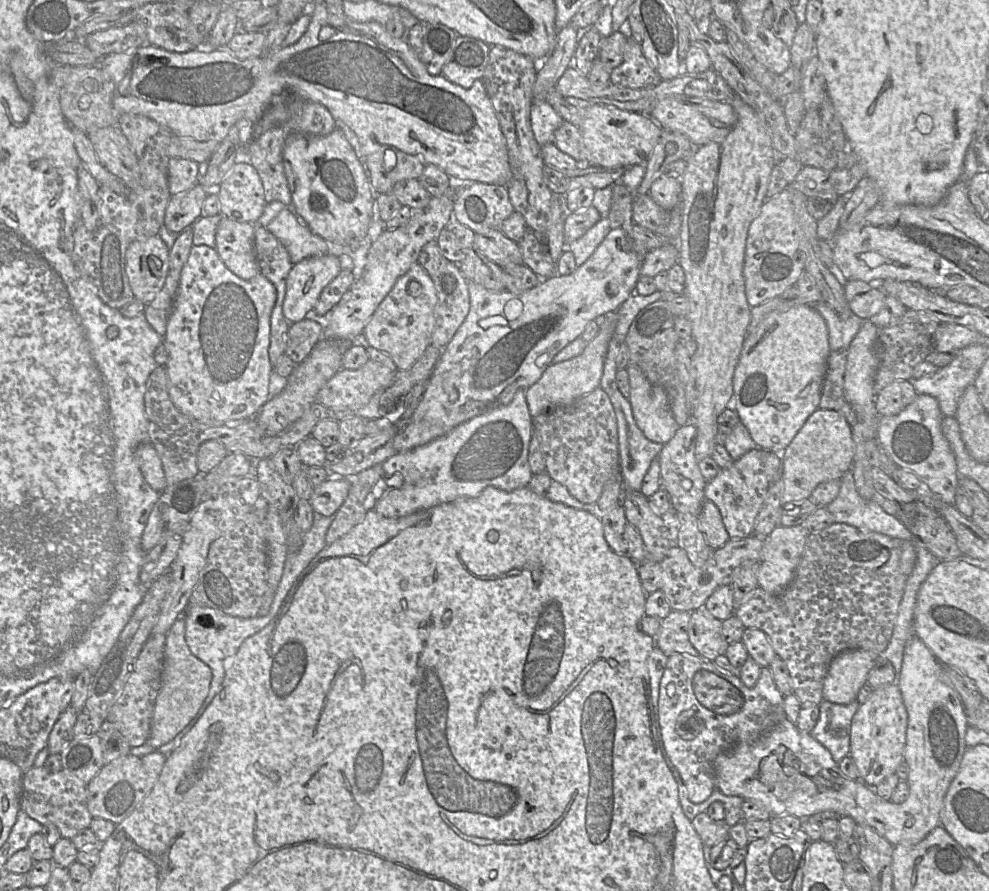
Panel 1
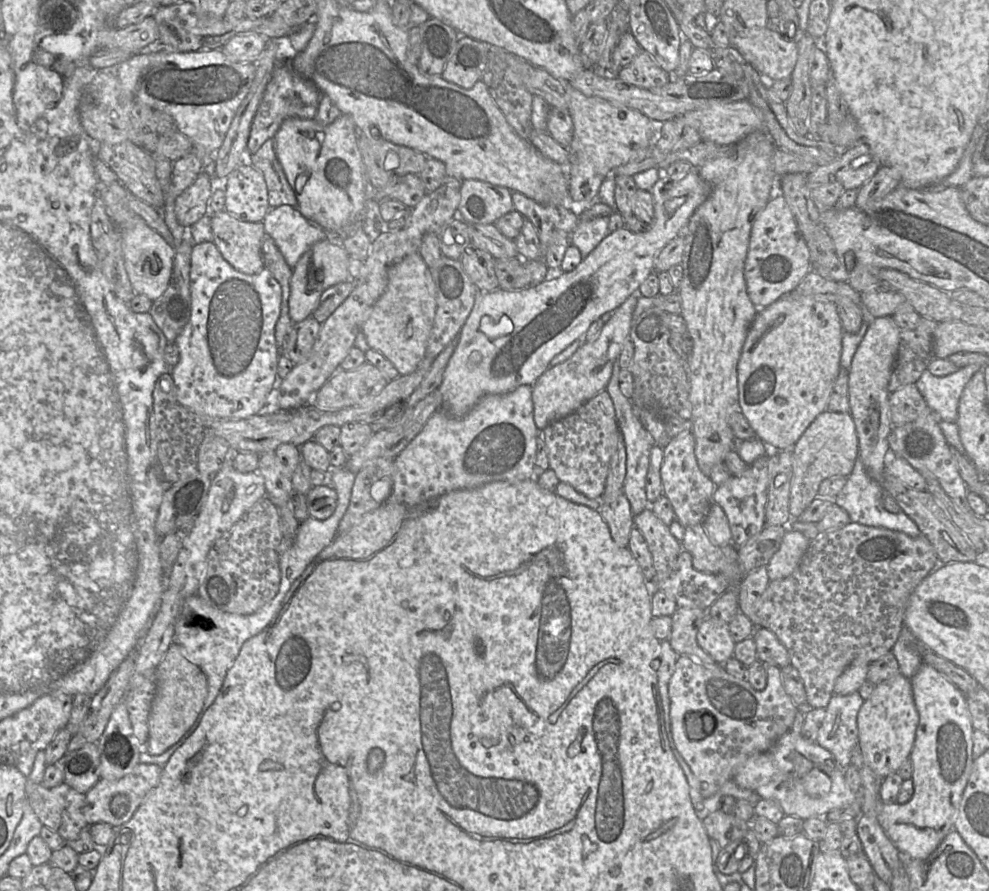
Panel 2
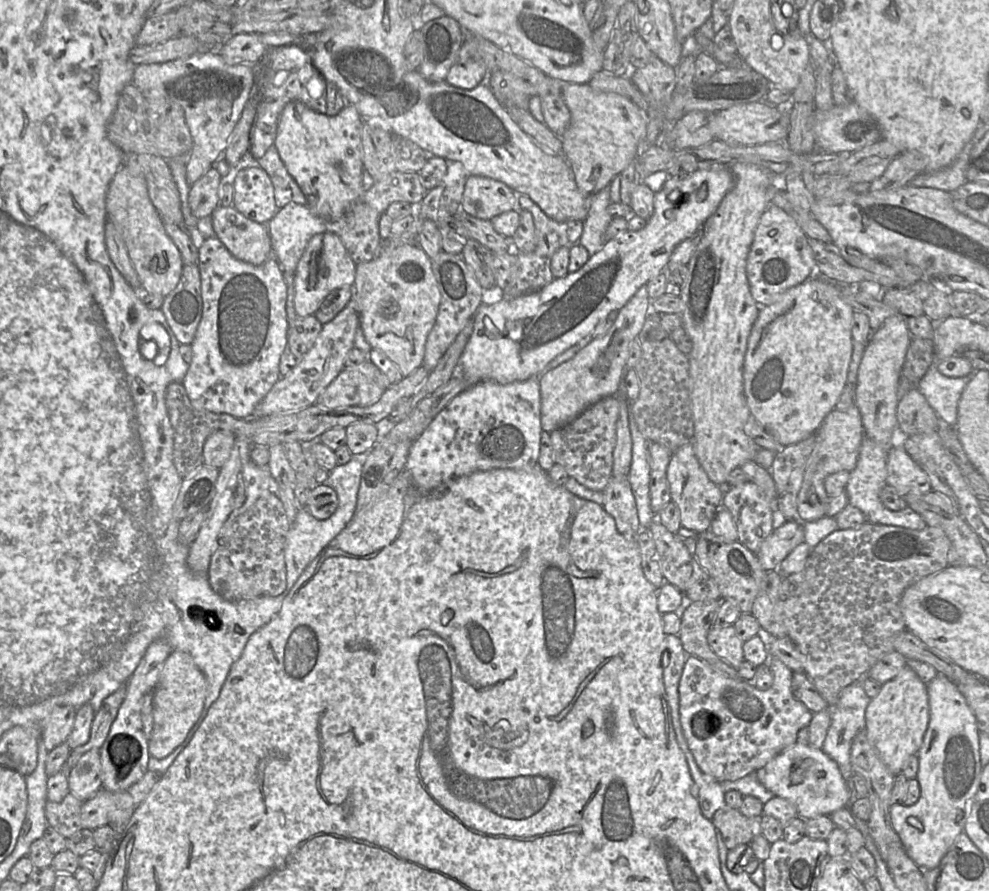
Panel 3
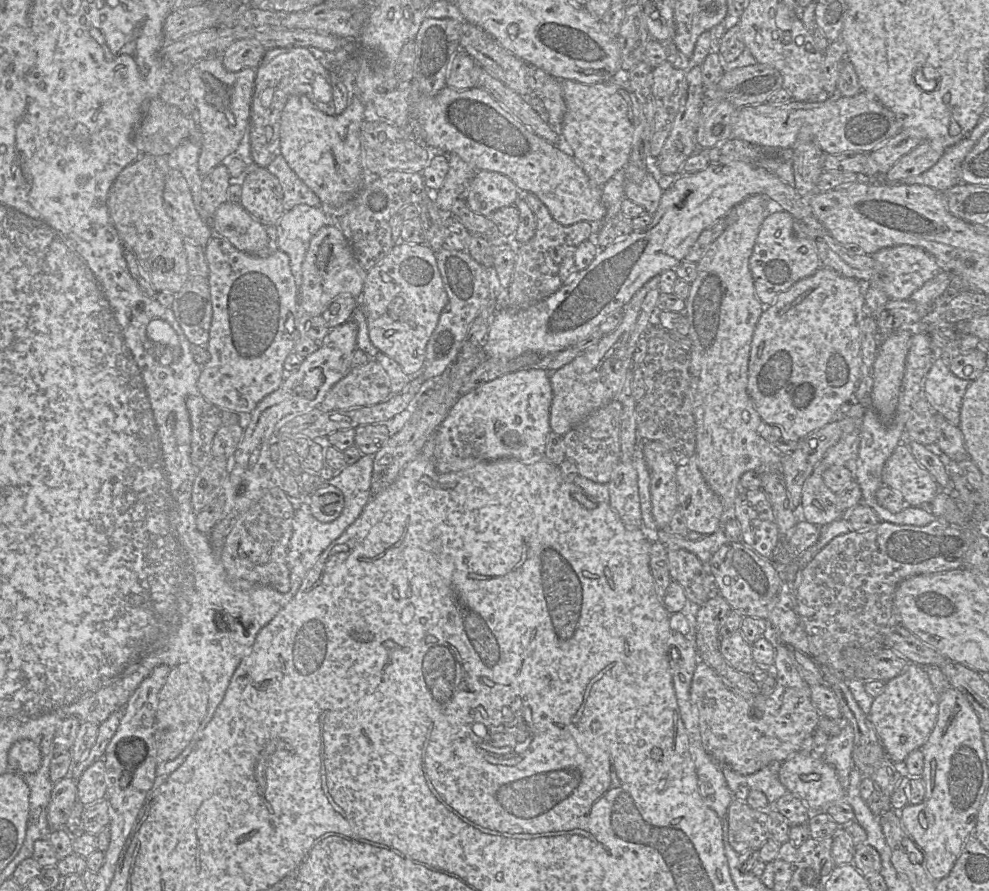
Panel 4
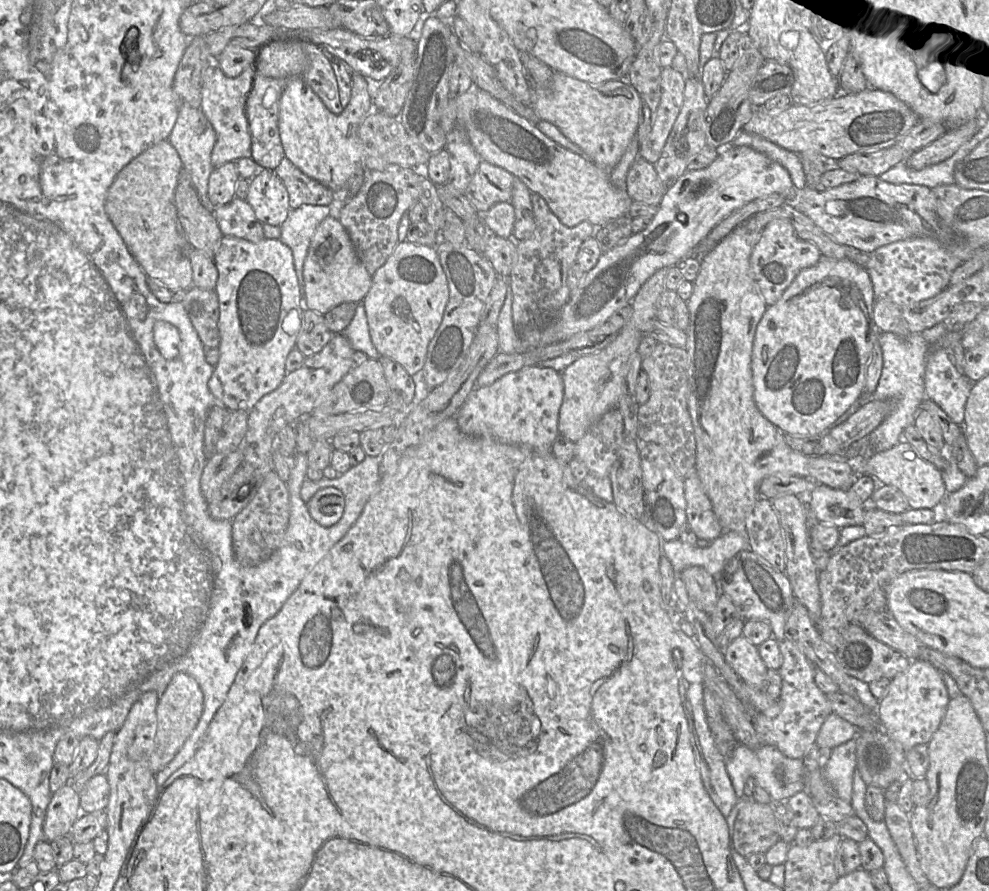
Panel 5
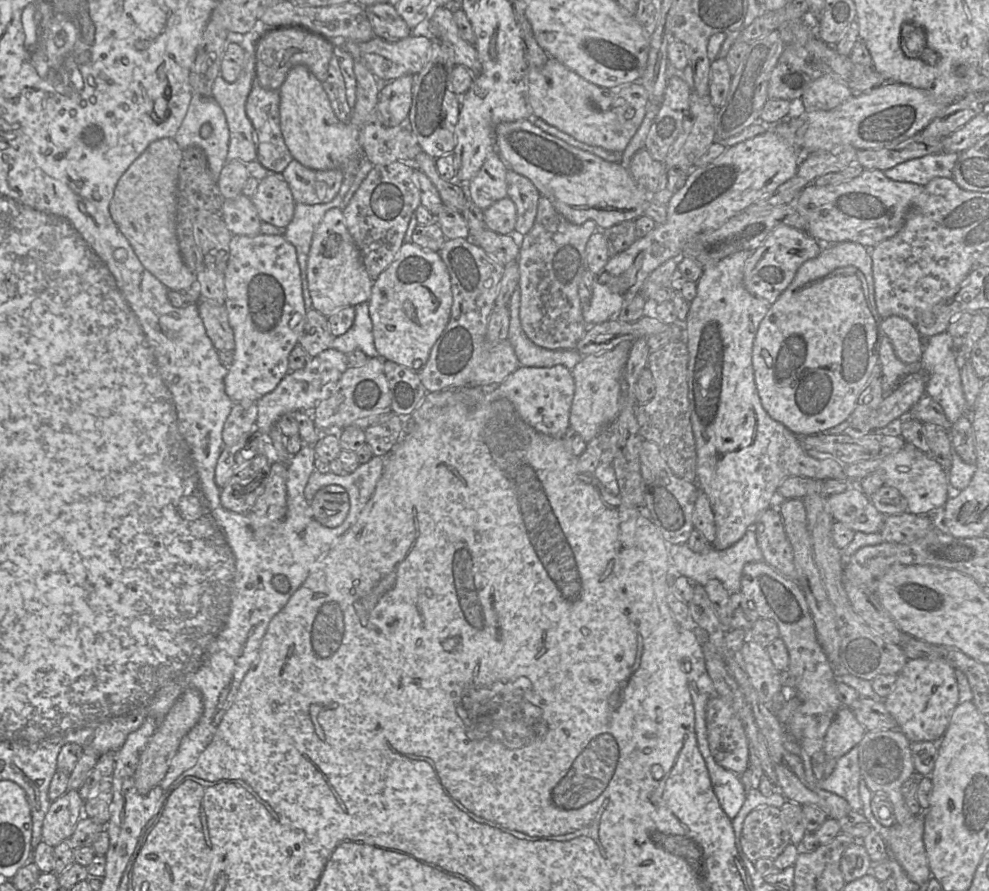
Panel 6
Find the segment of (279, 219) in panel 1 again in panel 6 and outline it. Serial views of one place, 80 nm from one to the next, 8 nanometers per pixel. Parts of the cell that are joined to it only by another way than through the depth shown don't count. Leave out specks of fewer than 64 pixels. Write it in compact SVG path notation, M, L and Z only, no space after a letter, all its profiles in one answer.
M344 173L341 188L336 197L329 203L315 205L296 204L293 219L284 229L284 237L297 251L306 311L312 309L312 300L307 282L307 261L313 235L327 211L333 208L341 208L355 175L356 173Z

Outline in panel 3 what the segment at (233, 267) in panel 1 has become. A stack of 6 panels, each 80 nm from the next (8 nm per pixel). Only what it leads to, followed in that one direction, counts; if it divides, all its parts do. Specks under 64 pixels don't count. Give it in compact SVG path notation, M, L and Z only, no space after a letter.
M218 206L212 214L212 228L228 251L238 260L258 266L273 256L267 225L248 219L233 206Z

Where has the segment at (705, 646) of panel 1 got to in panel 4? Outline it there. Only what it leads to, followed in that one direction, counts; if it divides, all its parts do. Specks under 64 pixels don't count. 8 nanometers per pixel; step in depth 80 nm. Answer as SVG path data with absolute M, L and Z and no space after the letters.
M740 631L721 638L719 648L726 662L739 672L751 675L758 666L752 657L751 644L744 639Z

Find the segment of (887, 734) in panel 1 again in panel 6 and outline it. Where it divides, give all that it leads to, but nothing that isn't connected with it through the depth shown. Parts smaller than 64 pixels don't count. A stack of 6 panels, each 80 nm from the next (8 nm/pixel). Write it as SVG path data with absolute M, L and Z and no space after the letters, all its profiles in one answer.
M909 659L897 674L892 692L883 700L886 709L911 743L938 742L945 734L951 716L960 703L956 670L941 659Z

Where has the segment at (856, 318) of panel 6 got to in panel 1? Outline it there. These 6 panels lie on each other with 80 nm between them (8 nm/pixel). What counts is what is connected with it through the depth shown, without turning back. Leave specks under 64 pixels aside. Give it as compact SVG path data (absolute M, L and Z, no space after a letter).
M807 304L797 305L787 311L770 312L753 332L748 332L743 343L739 361L733 377L733 402L734 409L739 415L741 423L747 428L757 448L776 452L782 459L785 449L803 427L807 419L819 409L822 395L823 382L827 371L828 357L831 353L827 324L823 316L812 306Z

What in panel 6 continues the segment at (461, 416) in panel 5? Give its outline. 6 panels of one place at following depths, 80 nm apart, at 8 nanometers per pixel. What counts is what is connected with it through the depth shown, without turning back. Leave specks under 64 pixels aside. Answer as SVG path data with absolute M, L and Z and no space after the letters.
M563 365L552 367L521 366L504 381L489 389L492 401L507 400L518 417L536 431L562 438L570 428L570 409L575 392L572 371Z

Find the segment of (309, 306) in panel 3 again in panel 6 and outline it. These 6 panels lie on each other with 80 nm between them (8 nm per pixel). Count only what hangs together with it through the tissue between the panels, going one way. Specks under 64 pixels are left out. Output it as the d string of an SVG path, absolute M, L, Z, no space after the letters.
M341 208L327 211L313 235L307 261L307 282L312 308L326 317L341 308L355 307L370 299L373 281L346 227Z

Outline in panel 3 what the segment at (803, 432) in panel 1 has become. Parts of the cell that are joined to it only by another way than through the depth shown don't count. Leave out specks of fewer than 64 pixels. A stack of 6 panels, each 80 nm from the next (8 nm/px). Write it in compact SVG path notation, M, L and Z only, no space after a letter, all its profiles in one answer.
M853 405L845 411L832 410L823 420L815 436L815 446L807 462L798 494L797 509L805 522L817 521L826 516L829 499L824 485L826 477L840 471L851 473L857 464L864 438L864 428L858 407Z

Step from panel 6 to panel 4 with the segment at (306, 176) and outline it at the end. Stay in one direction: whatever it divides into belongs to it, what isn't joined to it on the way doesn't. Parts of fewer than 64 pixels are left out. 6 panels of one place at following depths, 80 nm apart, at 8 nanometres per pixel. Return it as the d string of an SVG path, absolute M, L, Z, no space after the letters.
M282 155L276 156L266 169L276 176L281 184L285 211L299 204L322 207L319 197L295 174Z

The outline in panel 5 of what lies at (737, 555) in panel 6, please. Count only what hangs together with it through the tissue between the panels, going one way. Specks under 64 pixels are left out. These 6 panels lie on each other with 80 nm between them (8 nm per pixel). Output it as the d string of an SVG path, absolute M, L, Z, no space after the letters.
M744 522L734 527L733 531L723 531L705 547L691 545L680 539L662 542L663 553L677 575L687 567L699 566L716 579L720 579L726 563L732 557L740 551L749 549Z

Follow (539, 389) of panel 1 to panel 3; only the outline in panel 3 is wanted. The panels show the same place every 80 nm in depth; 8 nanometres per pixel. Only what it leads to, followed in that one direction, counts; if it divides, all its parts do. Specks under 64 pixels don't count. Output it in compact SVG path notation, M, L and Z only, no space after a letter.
M646 285L641 286L618 311L613 326L606 334L590 338L571 359L553 369L546 369L539 376L542 430L551 433L572 422L601 399L619 394L627 370L629 345L637 338L652 311L651 302Z

